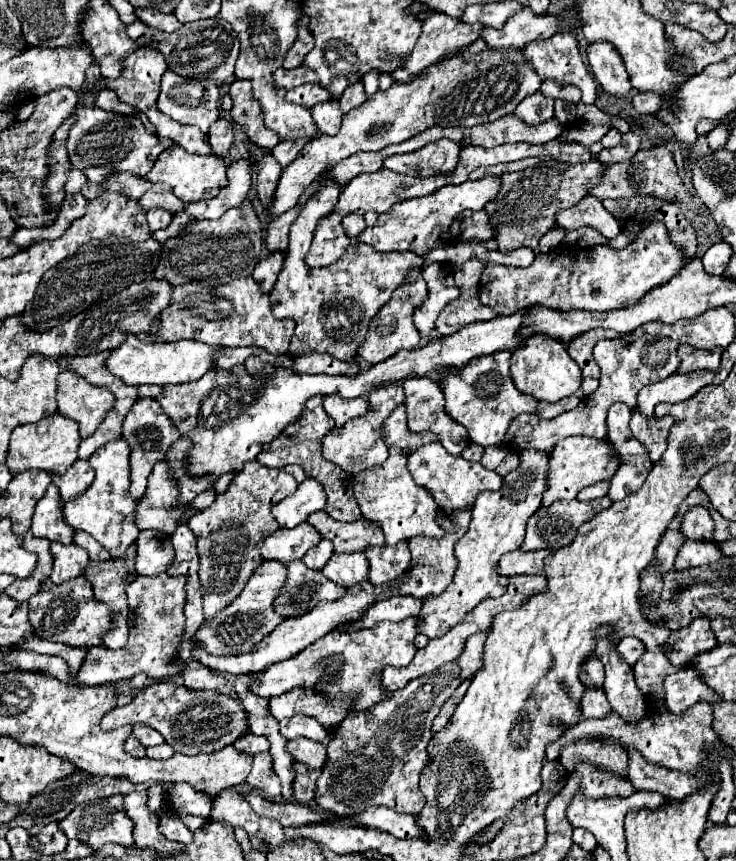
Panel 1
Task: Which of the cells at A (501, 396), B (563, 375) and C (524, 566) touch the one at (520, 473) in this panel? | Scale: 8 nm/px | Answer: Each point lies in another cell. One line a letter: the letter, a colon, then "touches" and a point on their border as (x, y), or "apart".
A: apart
B: apart
C: touches (499, 560)

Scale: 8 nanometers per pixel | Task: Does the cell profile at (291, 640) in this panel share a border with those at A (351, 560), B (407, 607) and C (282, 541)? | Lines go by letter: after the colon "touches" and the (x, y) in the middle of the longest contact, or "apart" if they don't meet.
A: touches (356, 583)
B: touches (355, 618)
C: apart

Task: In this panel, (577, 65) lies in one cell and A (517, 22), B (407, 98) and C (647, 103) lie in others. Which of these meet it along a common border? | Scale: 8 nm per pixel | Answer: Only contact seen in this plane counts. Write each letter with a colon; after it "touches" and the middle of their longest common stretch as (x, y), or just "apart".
A: touches (539, 39)
B: touches (529, 66)
C: apart

